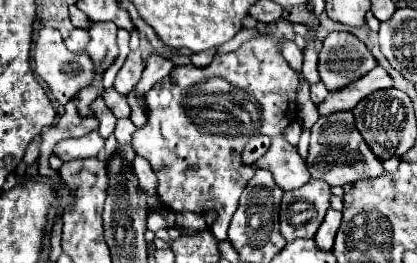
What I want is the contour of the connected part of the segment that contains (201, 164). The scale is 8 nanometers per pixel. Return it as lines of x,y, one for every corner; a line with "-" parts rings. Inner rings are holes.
279,19
269,25
265,31
265,37
253,39
249,43
243,43
237,51
227,55
215,55
215,59
203,67
197,69
195,65
181,65
175,67
163,81
153,85
145,93
147,101
147,123
133,133
133,149
137,155
147,159
153,167
153,173
157,175
157,193
163,207
171,211
191,211
191,213
205,213
217,209
219,217
211,225
211,231
217,239
227,239
227,227
229,221
239,205
239,195
243,193
247,181
255,175
259,167
271,169
277,185
281,185
283,191
297,189
309,181
309,171
305,159
297,153
297,147
289,145
283,137
283,131
297,121
297,87
299,87
299,71
295,71
279,53
277,39
287,37
293,39
295,31
291,29
289,21
-
253,135
267,135
271,137
269,151
257,159
253,165
245,165
241,159
243,147
247,143
247,137

